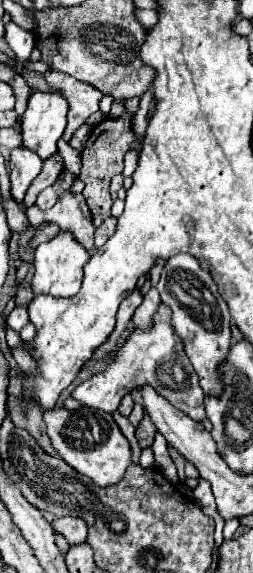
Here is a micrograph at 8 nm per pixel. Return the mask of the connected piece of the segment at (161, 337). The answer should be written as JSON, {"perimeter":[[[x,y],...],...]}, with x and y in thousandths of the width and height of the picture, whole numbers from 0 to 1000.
{"perimeter":[[[628,534],[628,545],[613,548],[613,565],[597,576],[573,576],[573,579],[526,576],[518,590],[470,611],[447,635],[431,635],[415,649],[391,649],[391,653],[360,656],[352,663],[320,667],[281,684],[281,695],[296,695],[320,709],[383,712],[383,716],[447,723],[462,716],[478,695],[502,684],[518,684],[534,674],[557,674],[573,667],[605,670],[605,677],[621,677],[621,684],[636,684],[636,691],[652,691],[692,712],[708,712],[715,719],[755,726],[771,736],[802,736],[818,729],[810,709],[802,709],[802,681],[787,674],[787,656],[723,614],[715,593],[700,593],[700,586],[684,586],[668,538],[652,538],[652,534]]]}

